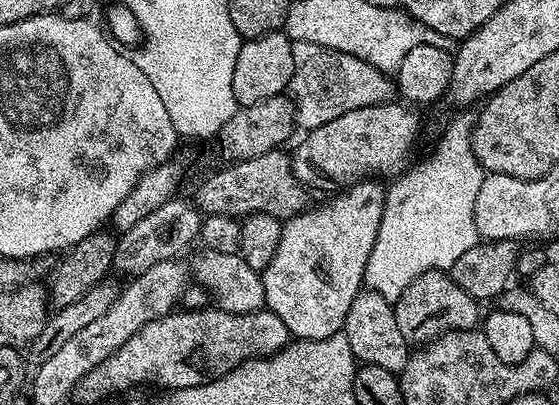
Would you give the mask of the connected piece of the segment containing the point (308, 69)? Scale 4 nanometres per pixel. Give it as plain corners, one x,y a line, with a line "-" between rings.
292,42
293,78
290,79
289,95
295,104
295,121
305,131
318,129
325,122
332,122
341,114
364,106
393,103
397,99
397,83
385,72
370,63
346,52
334,50
312,42

